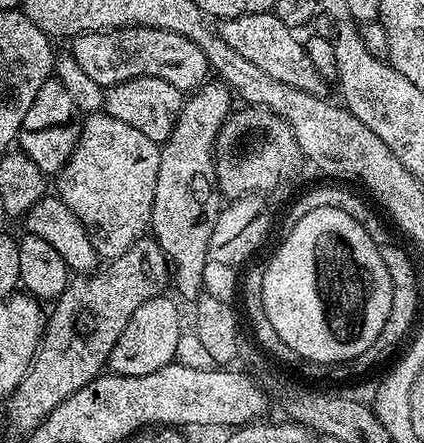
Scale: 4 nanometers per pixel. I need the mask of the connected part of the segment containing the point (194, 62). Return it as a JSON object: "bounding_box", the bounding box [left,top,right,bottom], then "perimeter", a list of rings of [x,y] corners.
{"bounding_box":[70,25,210,95],"perimeter":[[[128,25],[125,29],[105,29],[103,33],[80,33],[71,38],[70,52],[78,59],[78,67],[102,86],[117,85],[139,77],[166,79],[170,87],[178,87],[187,95],[200,88],[210,77],[206,55],[189,39],[174,31]]]}

